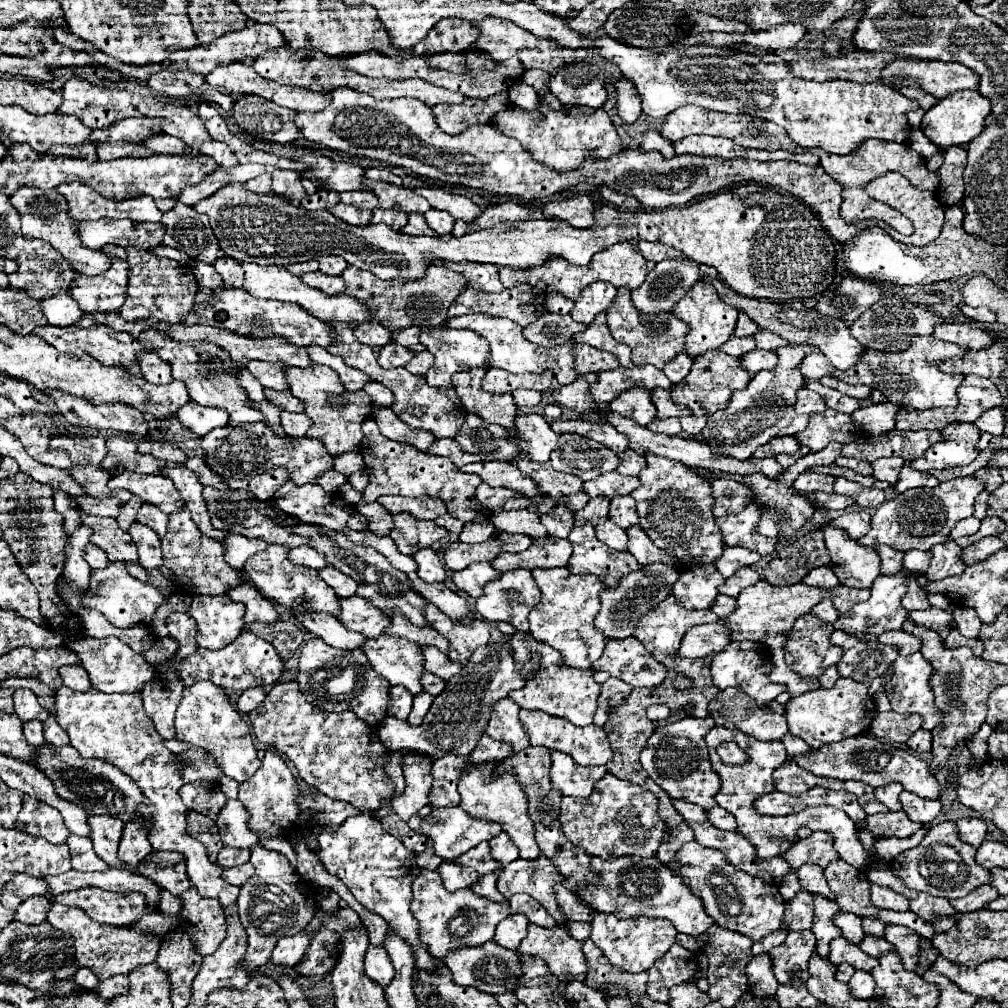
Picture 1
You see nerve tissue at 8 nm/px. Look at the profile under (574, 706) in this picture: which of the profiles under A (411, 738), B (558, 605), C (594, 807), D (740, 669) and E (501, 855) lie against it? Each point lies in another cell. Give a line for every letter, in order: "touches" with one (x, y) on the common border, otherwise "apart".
A: touches (518, 689)
B: touches (576, 667)
C: apart
D: apart
E: apart

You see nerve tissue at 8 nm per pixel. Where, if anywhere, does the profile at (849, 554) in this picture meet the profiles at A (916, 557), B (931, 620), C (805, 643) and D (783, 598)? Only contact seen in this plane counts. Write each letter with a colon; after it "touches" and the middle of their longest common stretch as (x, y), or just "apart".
A: apart
B: apart
C: apart
D: touches (854, 587)

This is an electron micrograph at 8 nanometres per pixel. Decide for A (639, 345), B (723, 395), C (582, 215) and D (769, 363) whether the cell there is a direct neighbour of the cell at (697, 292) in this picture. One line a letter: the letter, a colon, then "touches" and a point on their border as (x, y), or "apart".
A: touches (686, 323)
B: touches (704, 352)
C: apart
D: apart

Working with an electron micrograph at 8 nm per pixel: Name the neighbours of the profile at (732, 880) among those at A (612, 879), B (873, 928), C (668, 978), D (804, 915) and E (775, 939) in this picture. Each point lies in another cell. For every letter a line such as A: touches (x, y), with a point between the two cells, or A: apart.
A: touches (692, 892)
B: apart
C: apart
D: touches (783, 914)
E: touches (768, 933)

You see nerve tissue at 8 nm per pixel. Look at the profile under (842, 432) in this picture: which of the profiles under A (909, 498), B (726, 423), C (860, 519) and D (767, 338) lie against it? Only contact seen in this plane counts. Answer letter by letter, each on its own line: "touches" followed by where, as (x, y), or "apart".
A: apart
B: touches (805, 427)
C: apart
D: apart

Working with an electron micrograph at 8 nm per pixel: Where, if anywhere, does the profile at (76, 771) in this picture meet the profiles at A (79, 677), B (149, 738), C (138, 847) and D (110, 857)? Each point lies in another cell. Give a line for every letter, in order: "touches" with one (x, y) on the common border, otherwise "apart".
A: apart
B: touches (120, 771)
C: touches (133, 819)
D: touches (108, 815)

